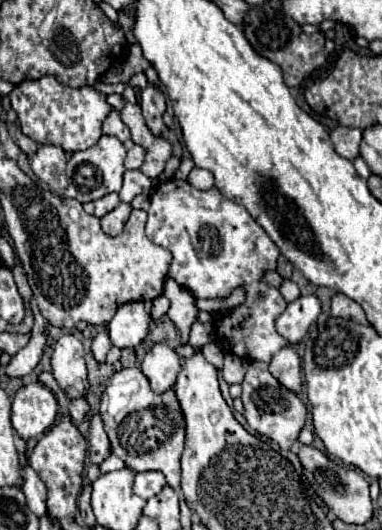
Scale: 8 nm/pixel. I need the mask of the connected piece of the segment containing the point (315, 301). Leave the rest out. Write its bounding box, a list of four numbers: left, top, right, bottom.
[276,295,320,345]

